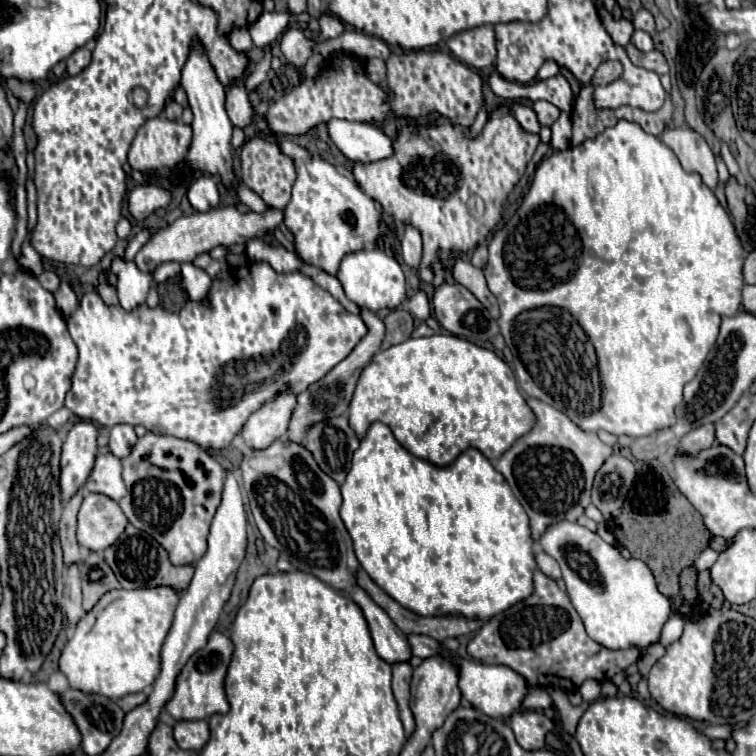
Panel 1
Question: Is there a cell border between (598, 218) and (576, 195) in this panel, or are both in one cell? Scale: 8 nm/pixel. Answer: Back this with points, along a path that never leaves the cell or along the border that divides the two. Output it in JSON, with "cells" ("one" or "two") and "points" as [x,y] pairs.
{"cells":"one","points":[[588,209]]}

